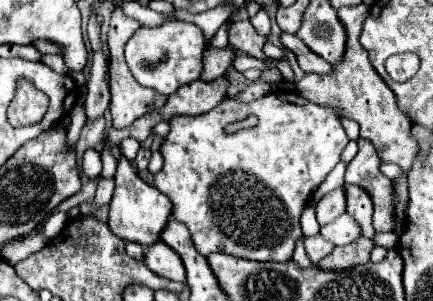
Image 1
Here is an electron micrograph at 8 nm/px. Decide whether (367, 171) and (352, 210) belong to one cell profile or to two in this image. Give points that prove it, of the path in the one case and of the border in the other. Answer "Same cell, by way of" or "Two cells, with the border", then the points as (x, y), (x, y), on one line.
Two cells, with the border (346, 185), (359, 185), (361, 186), (361, 188), (366, 188), (367, 192), (370, 193), (374, 204), (372, 227), (375, 229), (376, 233)

